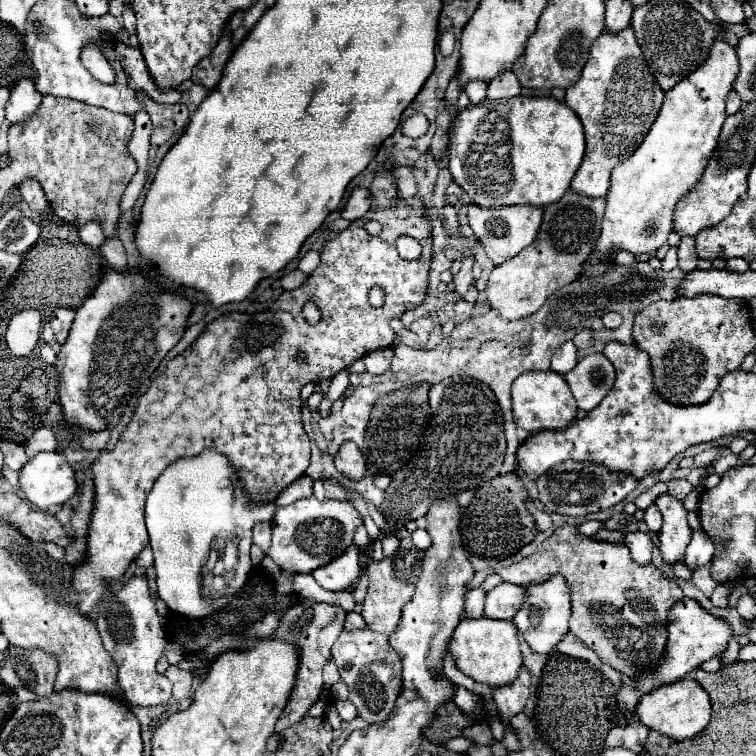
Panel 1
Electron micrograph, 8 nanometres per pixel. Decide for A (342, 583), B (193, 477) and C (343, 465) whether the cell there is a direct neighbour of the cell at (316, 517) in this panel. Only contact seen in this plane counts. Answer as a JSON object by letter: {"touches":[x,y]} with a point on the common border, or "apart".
{"A":{"touches":[332,560]},"B":{"touches":[272,513]},"C":"apart"}

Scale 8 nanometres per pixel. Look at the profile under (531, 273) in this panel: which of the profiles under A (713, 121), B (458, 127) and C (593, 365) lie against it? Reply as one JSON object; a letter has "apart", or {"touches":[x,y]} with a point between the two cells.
{"A":{"touches":[597,238]},"B":{"touches":[558,199]},"C":"apart"}

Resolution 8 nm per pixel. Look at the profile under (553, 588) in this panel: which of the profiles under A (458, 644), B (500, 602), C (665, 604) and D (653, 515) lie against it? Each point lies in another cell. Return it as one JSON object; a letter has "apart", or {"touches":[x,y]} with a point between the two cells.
{"A":{"touches":[515,627]},"B":{"touches":[522,603]},"C":{"touches":[568,588]},"D":"apart"}

